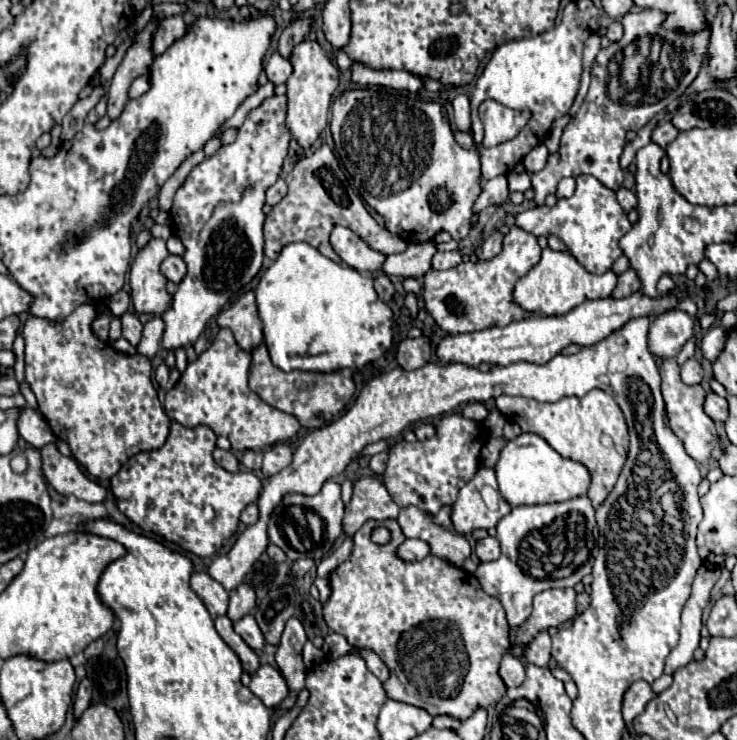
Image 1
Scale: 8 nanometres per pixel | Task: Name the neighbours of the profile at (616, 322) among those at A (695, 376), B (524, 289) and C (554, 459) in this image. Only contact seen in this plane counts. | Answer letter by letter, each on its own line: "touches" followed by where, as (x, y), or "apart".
A: apart
B: touches (570, 309)
C: apart

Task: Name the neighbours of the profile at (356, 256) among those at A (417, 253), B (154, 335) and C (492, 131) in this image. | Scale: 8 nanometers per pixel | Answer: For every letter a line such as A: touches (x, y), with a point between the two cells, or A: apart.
A: touches (382, 263)
B: apart
C: apart

